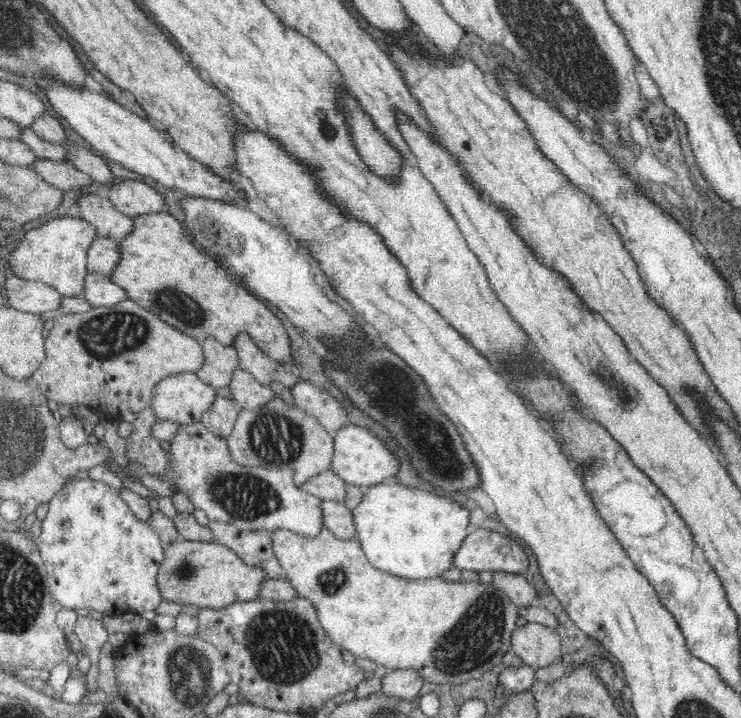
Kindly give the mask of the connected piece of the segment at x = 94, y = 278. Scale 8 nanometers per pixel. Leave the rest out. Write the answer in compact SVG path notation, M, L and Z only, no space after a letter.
M88 272L85 276L82 296L92 307L110 307L128 299L124 289L114 284L110 276L97 272Z

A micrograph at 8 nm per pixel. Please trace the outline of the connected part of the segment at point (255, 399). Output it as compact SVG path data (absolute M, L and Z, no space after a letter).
M240 367L234 369L229 389L236 406L242 409L258 408L277 396L269 385L258 382L252 374Z

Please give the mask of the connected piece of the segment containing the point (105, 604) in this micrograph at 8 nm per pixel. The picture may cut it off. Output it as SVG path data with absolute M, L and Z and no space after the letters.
M98 480L70 481L48 502L48 514L42 520L41 528L40 536L35 539L36 545L46 565L51 595L62 608L79 612L91 609L105 614L110 612L108 608L114 610L126 602L128 596L128 600L134 600L134 606L142 600L142 604L148 604L148 610L155 611L164 601L157 587L157 574L164 558L165 544L153 528L134 516L116 488L110 488Z

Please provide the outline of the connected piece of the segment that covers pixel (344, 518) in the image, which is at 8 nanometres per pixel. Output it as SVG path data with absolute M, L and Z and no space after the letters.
M322 501L322 521L334 537L341 540L356 538L352 512L340 501Z

